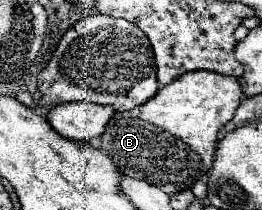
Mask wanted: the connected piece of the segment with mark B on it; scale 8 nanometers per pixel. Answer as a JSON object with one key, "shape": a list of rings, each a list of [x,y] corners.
{"shape":[[[187,72],[177,78],[173,84],[163,86],[149,102],[125,110],[115,112],[107,122],[103,136],[97,140],[97,148],[113,158],[115,166],[129,178],[145,180],[167,194],[175,194],[181,190],[189,190],[197,180],[201,180],[213,164],[213,154],[217,146],[217,136],[223,126],[233,118],[239,102],[243,100],[241,82],[237,78],[227,78],[215,72]]]}

